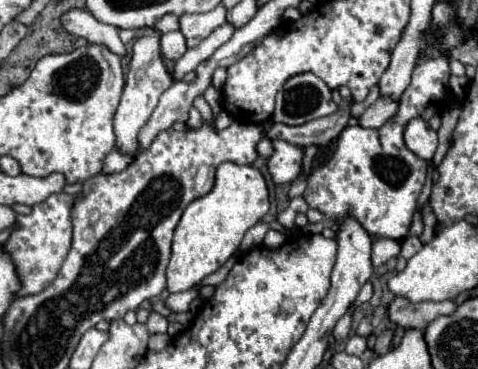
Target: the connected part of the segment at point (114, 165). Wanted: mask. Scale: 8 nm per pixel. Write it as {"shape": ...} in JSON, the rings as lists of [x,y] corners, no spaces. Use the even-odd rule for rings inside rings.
{"shape":[[[116,148],[106,156],[106,160],[104,160],[104,168],[102,168],[102,172],[104,174],[114,174],[114,172],[122,172],[130,162],[134,160],[134,156],[124,156],[124,154],[120,154]]]}

